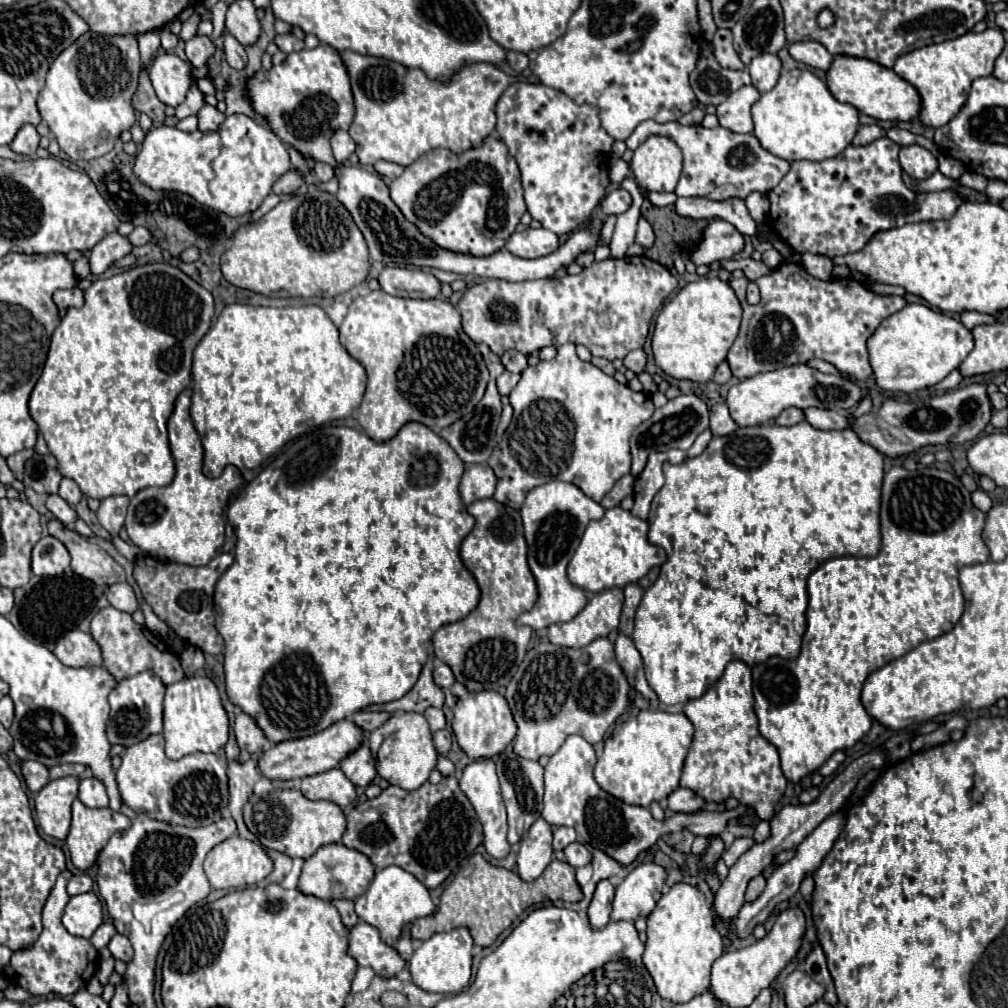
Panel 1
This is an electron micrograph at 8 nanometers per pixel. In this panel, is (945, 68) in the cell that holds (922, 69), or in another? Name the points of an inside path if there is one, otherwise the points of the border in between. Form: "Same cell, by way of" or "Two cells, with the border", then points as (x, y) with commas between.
Same cell, by way of (933, 74)

